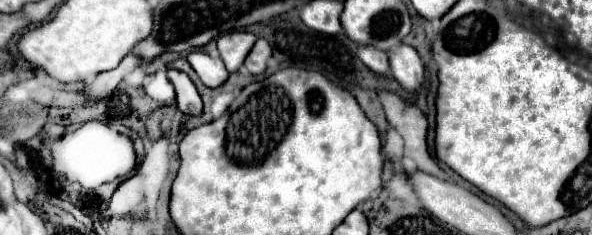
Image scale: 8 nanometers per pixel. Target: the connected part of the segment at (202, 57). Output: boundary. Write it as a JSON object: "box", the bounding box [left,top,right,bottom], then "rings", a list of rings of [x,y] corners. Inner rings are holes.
{"box":[188,51,228,87],"rings":[[[202,51],[188,53],[188,63],[198,73],[206,87],[218,87],[228,79],[228,71],[220,59],[214,59]]]}

